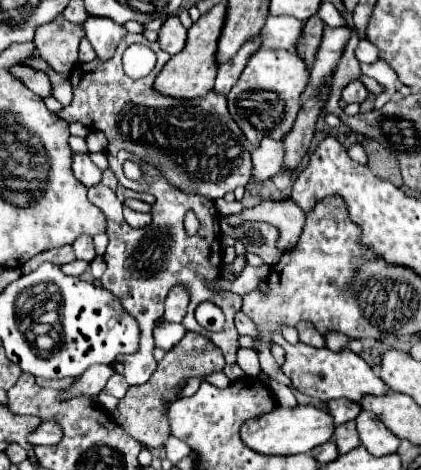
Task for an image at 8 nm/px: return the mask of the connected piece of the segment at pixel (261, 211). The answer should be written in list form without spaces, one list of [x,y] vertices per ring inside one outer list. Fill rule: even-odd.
[[[266,200],[262,204],[258,204],[256,208],[244,210],[236,216],[228,218],[228,224],[236,226],[244,220],[260,220],[260,222],[268,222],[272,226],[276,226],[280,230],[280,240],[278,240],[278,248],[282,252],[292,250],[302,234],[302,226],[304,226],[304,212],[298,210],[294,206],[292,200],[282,200],[282,202],[272,202]]]

